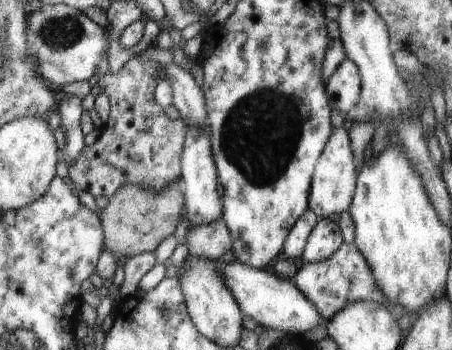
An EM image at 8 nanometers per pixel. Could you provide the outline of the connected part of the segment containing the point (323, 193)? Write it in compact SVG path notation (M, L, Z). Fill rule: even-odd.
M333 128L333 134L328 139L324 152L320 154L314 169L314 190L310 190L310 210L321 219L334 212L348 211L352 196L356 192L356 164L350 148L350 136L344 128Z

